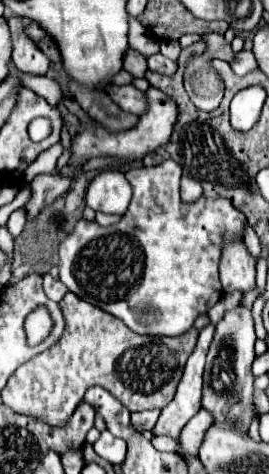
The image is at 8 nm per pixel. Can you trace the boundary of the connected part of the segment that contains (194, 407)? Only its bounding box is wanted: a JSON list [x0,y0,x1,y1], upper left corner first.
[155,324,215,438]

